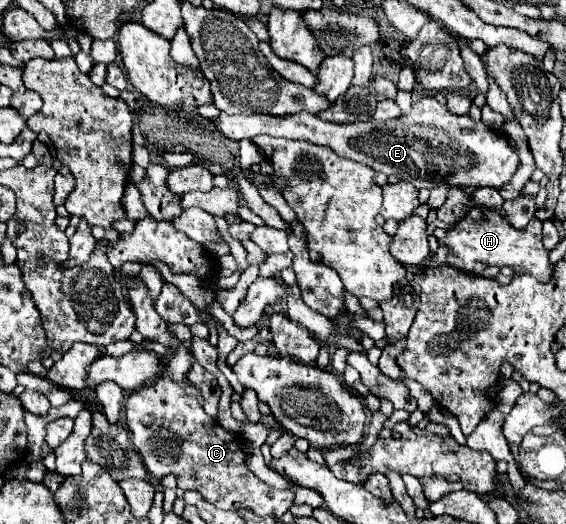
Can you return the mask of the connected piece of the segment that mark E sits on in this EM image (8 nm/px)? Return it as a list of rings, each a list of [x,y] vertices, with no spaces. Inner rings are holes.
[[[434,100],[416,102],[408,116],[400,116],[392,122],[358,120],[352,124],[334,124],[318,120],[318,116],[308,112],[298,112],[294,116],[228,116],[222,112],[214,124],[226,138],[236,142],[258,134],[270,134],[276,138],[308,140],[312,144],[330,146],[338,156],[362,162],[404,182],[412,182],[418,190],[434,188],[438,184],[502,188],[512,180],[520,166],[520,158],[504,132],[474,122],[470,116],[456,116]]]

